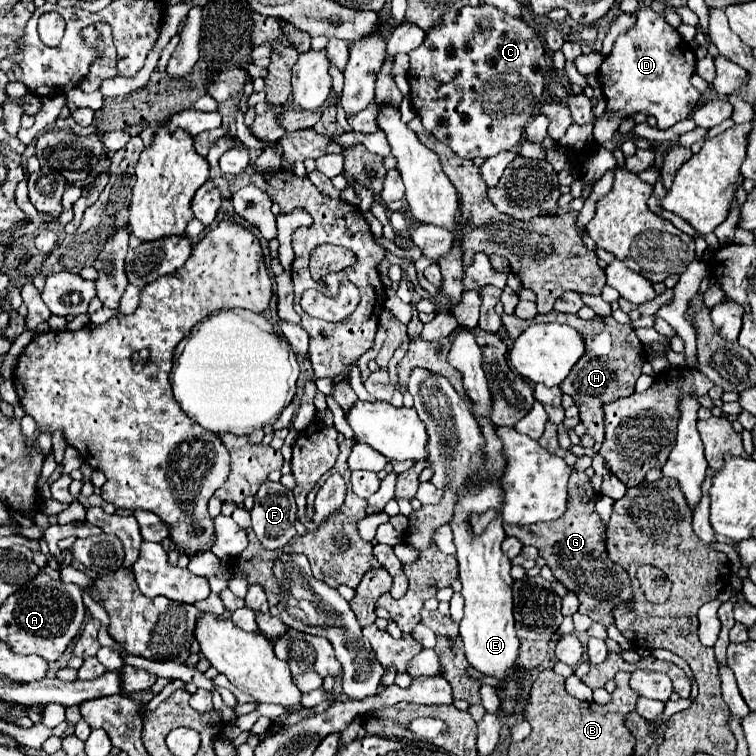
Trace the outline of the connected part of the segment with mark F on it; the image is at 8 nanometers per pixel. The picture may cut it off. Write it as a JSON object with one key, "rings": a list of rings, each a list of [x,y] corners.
{"rings":[[[265,481],[251,509],[251,527],[267,549],[281,549],[295,537],[295,497],[281,483]]]}

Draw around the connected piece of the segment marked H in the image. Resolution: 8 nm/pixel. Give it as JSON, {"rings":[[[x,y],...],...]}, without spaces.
{"rings":[[[549,311],[545,315],[537,315],[533,323],[567,323],[575,327],[579,333],[583,333],[585,339],[585,355],[579,359],[579,363],[571,369],[571,375],[559,385],[563,393],[571,395],[575,405],[579,407],[579,419],[581,425],[587,429],[587,433],[597,441],[603,443],[603,405],[619,399],[629,397],[635,391],[635,381],[641,375],[641,365],[647,359],[641,341],[635,335],[635,329],[631,325],[621,325],[613,317],[593,317],[593,319],[581,319],[579,315],[567,315],[559,311]]]}

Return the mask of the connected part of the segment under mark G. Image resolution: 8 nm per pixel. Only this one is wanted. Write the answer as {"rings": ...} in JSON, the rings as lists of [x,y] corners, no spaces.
{"rings":[[[573,473],[571,475],[571,497],[569,507],[563,513],[561,519],[549,521],[549,523],[535,523],[531,527],[515,527],[515,525],[503,525],[507,535],[517,537],[523,545],[533,545],[539,549],[541,557],[547,561],[547,565],[553,569],[553,575],[557,581],[561,581],[567,591],[575,591],[579,595],[579,613],[589,615],[593,621],[599,621],[601,625],[613,623],[611,611],[617,605],[629,605],[633,591],[627,577],[627,571],[619,565],[615,565],[605,551],[603,545],[603,525],[595,511],[597,493],[591,487],[591,481],[585,473]]]}

